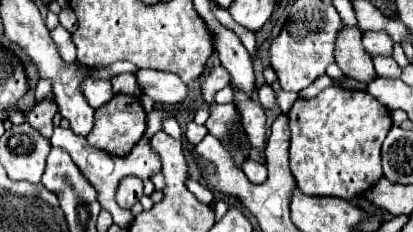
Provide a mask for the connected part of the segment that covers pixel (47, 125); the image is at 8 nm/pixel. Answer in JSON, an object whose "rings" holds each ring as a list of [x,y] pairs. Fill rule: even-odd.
{"rings":[[[42,102],[42,104],[38,104],[34,110],[30,110],[26,114],[26,122],[30,122],[30,126],[36,132],[40,132],[42,138],[48,140],[50,134],[52,134],[52,130],[54,130],[52,118],[54,118],[56,112],[58,112],[58,108],[56,108],[54,102]]]}

